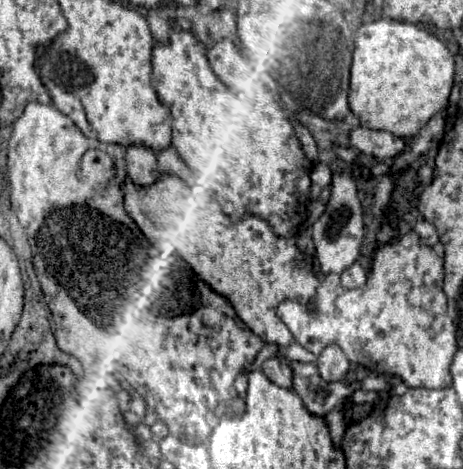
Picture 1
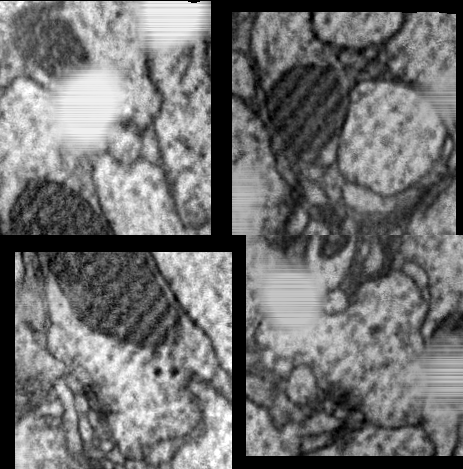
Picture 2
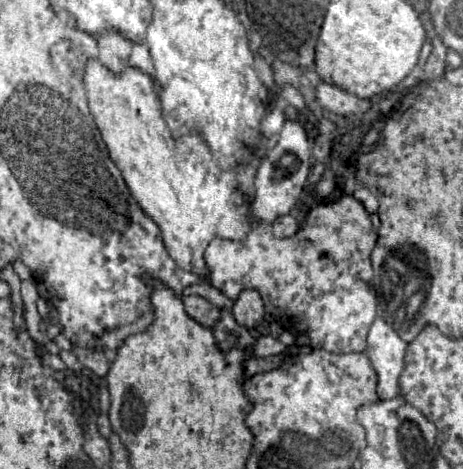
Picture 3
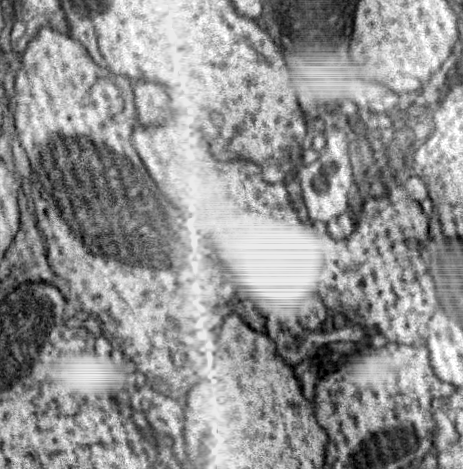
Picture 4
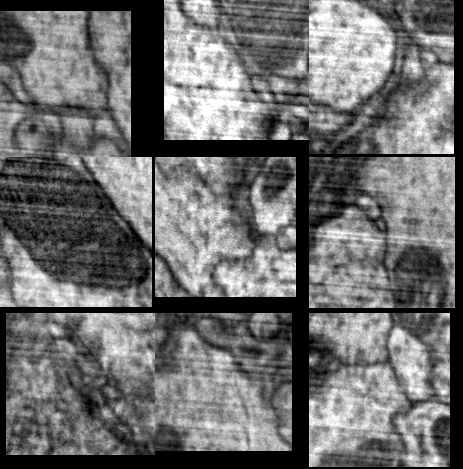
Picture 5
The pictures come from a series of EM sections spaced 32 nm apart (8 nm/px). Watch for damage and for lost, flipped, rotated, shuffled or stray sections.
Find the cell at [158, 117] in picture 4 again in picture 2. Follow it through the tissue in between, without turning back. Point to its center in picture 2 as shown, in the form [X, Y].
[124, 140]

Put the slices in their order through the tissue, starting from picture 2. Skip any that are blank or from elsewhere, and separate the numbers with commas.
2, 3, 5, 1, 4

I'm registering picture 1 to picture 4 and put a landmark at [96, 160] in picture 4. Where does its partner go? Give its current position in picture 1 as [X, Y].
[94, 231]

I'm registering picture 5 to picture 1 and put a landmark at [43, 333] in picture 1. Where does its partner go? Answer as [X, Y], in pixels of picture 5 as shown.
[0, 284]

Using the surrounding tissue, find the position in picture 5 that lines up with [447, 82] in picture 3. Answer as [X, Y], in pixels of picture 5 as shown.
[426, 79]

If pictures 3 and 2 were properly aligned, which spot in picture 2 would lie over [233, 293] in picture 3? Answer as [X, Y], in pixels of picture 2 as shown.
[286, 370]

